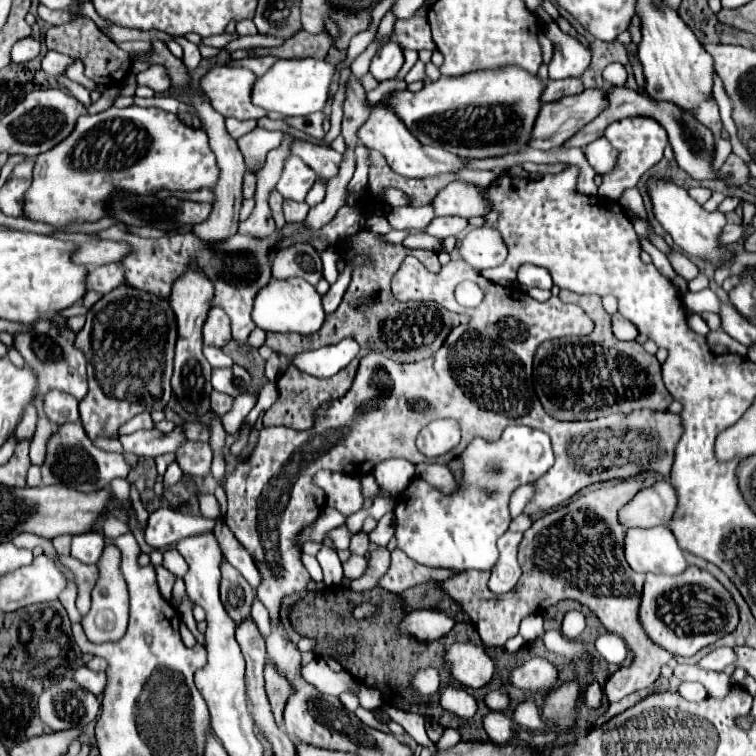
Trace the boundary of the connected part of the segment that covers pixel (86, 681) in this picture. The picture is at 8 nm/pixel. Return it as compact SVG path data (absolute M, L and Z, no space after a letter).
M87 666L85 668L79 668L79 672L75 672L75 680L85 686L87 690L91 690L97 698L103 696L105 688L107 688L107 674L105 672L95 672L95 670L89 670Z

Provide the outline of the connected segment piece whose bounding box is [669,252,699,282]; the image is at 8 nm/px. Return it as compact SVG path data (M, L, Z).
M673 252L673 254L669 256L669 260L671 260L673 270L675 270L679 276L683 276L687 282L693 280L693 278L699 274L699 268L697 268L689 258L685 258L685 256L679 254L679 252Z

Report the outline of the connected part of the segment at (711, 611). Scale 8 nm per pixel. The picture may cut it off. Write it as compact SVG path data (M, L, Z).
M689 566L679 576L647 574L643 586L641 620L655 644L661 644L669 652L687 658L735 632L739 624L739 608L733 596L713 574L697 566Z

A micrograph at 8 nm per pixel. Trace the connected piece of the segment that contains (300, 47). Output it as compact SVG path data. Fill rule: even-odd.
M299 30L295 36L291 36L283 46L269 48L269 50L253 50L255 56L263 54L275 54L279 58L303 58L303 56L315 56L325 58L331 48L331 36L327 30L319 34L311 34L305 30Z

